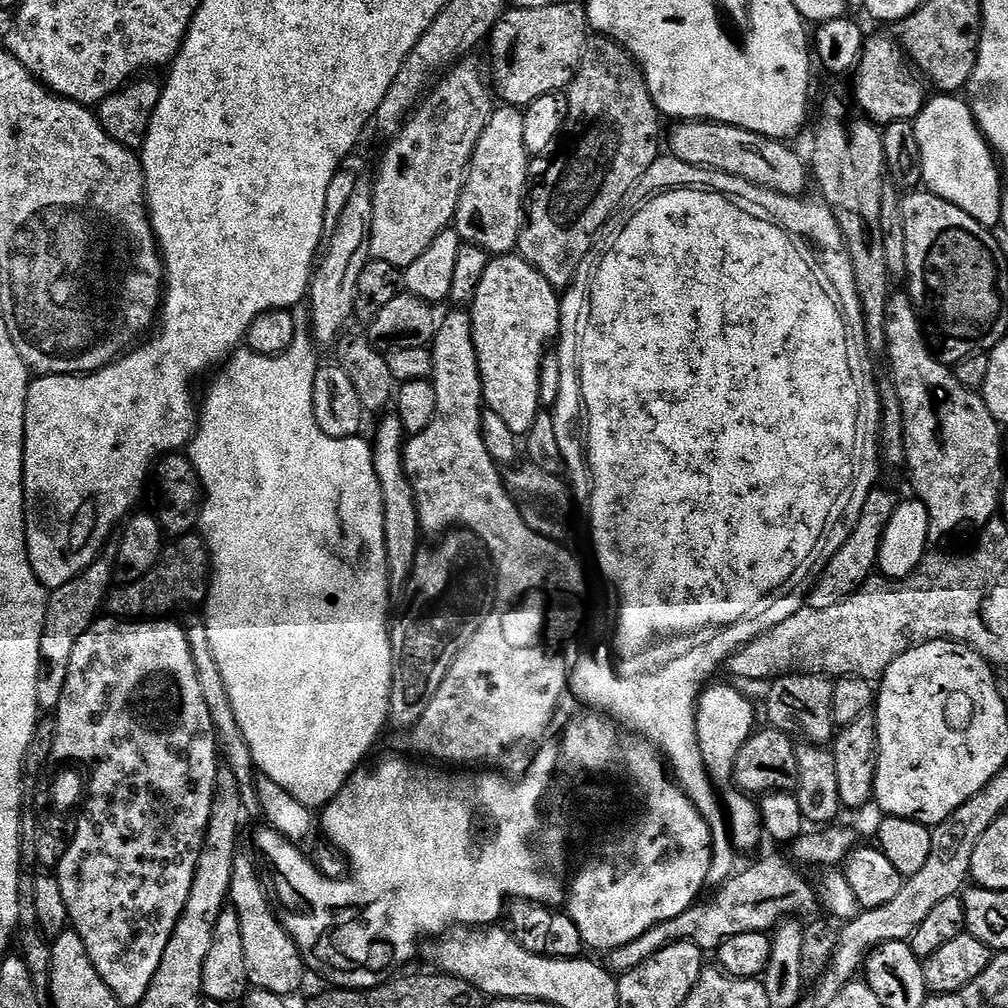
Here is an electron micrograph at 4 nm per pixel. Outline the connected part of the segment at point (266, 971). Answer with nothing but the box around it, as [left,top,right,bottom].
[228,854,306,998]

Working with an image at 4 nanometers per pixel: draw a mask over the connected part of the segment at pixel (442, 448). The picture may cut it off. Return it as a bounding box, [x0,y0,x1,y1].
[404,310,505,531]

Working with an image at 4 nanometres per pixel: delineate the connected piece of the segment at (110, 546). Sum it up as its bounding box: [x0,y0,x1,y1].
[38,538,119,710]

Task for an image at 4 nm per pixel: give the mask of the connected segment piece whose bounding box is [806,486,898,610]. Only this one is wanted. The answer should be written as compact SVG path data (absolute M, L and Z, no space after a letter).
M877 486L866 498L865 505L862 507L861 517L858 518L849 538L843 543L824 569L818 572L820 581L811 585L807 593L807 607L826 610L830 606L838 606L846 598L850 598L854 593L870 579L873 579L872 572L881 563L880 547L886 526L894 514L898 497L892 492L887 492L883 486Z

